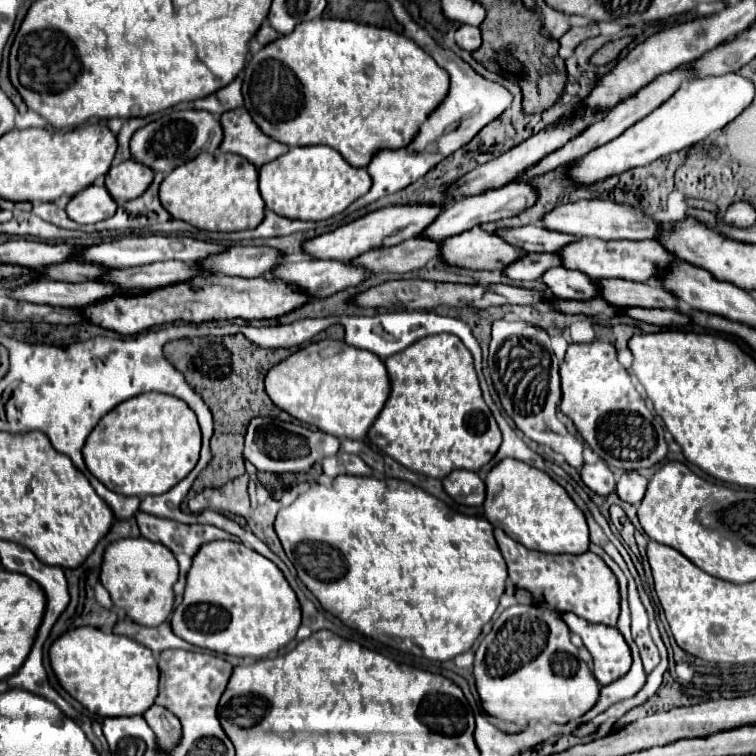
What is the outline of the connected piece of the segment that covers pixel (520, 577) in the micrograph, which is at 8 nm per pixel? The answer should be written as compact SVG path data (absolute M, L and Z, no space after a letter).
M495 529L495 541L509 567L509 579L515 587L527 589L535 603L545 603L547 609L557 613L575 613L589 623L617 625L619 619L619 585L607 563L591 551L581 555L547 555L541 551L531 551L517 541L513 541L505 531Z

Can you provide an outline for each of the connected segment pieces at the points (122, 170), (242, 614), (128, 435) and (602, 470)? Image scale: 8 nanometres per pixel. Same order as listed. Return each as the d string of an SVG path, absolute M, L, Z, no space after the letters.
M135 159L113 165L105 175L105 189L117 203L131 201L151 185L153 171Z
M235 541L199 547L187 573L183 603L173 611L171 627L183 641L237 657L267 657L295 639L301 605L281 569L257 551Z
M143 393L131 397L117 407L113 407L91 431L83 445L83 459L87 469L111 491L119 491L121 495L161 495L175 487L185 475L195 467L201 449L201 429L197 423L197 415L189 409L189 405L173 395L165 393Z
M601 459L593 465L583 465L581 479L597 495L609 495L615 491L615 477L609 471L607 463Z

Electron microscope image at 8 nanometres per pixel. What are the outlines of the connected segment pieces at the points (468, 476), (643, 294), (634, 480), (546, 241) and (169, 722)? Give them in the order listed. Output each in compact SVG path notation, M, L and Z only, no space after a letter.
M451 471L443 479L443 489L459 505L479 507L485 501L485 483L479 475L473 475L471 471Z
M599 279L599 295L607 299L613 307L659 307L677 309L677 299L661 285L651 287L651 283L635 283L625 279Z
M629 471L623 473L617 481L617 495L625 501L625 503L639 503L645 495L647 487L647 479L643 475L639 475L637 471Z
M527 225L527 227L505 227L495 231L495 235L503 237L507 243L523 249L523 251L535 251L535 253L555 253L561 247L565 247L571 241L577 241L573 235L563 235L555 231L547 231L541 225Z
M153 705L143 713L145 721L149 723L149 727L155 731L159 745L163 747L163 751L171 751L171 747L175 747L175 743L181 737L181 723L179 719L167 711L161 705Z

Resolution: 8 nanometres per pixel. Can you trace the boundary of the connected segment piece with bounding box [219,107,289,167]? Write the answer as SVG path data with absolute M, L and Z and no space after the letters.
M245 107L223 113L221 127L223 127L223 143L219 151L241 155L255 167L261 167L289 151L287 145L277 143L275 139L259 131L259 127L253 123Z

